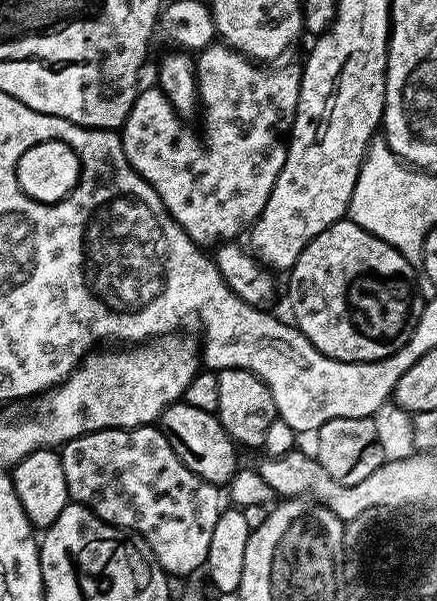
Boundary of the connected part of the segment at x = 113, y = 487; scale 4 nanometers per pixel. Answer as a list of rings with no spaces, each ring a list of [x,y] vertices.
[[[158,425],[134,426],[131,430],[96,430],[79,438],[72,438],[61,450],[62,467],[68,495],[89,507],[110,526],[119,526],[138,534],[164,573],[185,576],[206,565],[210,538],[217,516],[220,487],[197,476],[173,452],[169,440]]]

